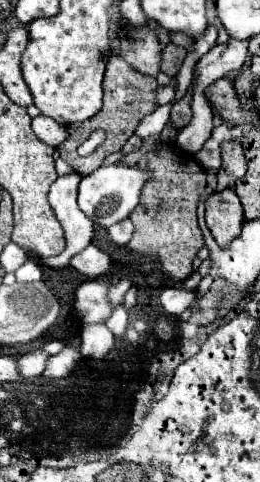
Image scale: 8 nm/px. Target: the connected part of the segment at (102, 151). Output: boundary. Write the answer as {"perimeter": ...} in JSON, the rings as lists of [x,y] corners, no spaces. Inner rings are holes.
{"perimeter":[[[111,56],[107,62],[107,70],[105,70],[105,78],[103,78],[103,108],[89,118],[87,122],[79,122],[79,124],[71,124],[67,126],[69,130],[69,138],[59,146],[59,154],[61,158],[81,176],[91,174],[93,170],[97,170],[103,160],[109,154],[119,152],[125,142],[131,138],[131,134],[137,130],[137,124],[149,116],[151,112],[157,110],[157,102],[155,102],[155,90],[157,90],[157,80],[153,76],[145,76],[139,74],[137,70],[133,70],[123,58],[119,56]],[[95,130],[103,130],[105,132],[105,142],[89,156],[79,156],[77,154],[77,146],[83,144]]]}

